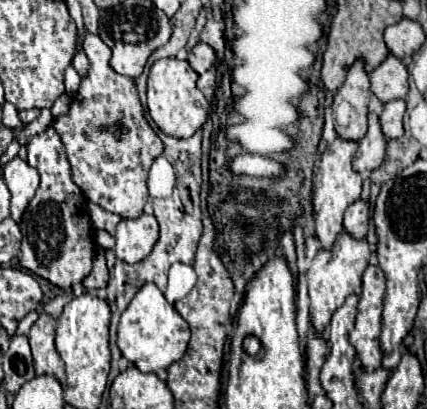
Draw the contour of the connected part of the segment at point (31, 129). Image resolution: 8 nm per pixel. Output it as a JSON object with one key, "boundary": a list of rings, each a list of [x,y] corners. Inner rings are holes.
{"boundary":[[[43,108],[43,110],[41,110],[41,116],[39,116],[35,122],[27,124],[21,132],[17,132],[17,140],[19,140],[19,144],[27,144],[33,136],[41,134],[41,132],[51,124],[51,120],[53,120],[51,110],[49,110],[49,108]]]}

